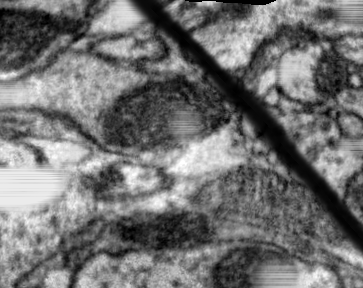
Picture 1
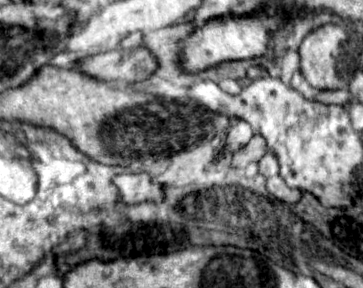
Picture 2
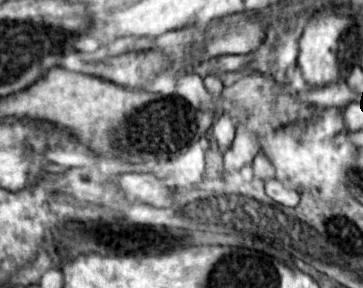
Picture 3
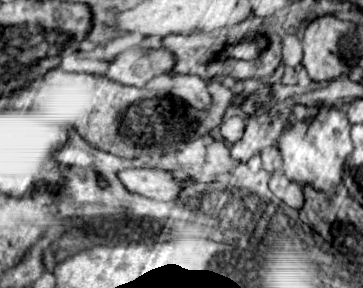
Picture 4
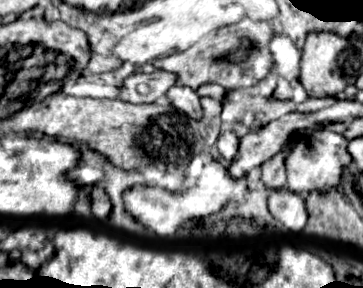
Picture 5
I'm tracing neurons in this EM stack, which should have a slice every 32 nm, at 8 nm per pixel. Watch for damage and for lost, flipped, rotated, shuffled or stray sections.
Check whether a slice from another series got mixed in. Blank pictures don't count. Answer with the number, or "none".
none

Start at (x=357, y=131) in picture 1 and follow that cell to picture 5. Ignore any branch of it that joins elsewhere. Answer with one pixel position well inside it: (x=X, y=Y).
(x=361, y=127)

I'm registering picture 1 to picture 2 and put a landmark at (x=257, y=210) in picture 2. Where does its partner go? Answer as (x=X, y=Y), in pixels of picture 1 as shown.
(x=281, y=197)

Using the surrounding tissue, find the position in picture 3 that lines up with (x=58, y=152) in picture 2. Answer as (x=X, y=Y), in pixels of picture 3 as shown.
(x=54, y=144)

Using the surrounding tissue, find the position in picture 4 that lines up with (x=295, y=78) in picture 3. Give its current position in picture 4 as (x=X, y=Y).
(x=300, y=79)

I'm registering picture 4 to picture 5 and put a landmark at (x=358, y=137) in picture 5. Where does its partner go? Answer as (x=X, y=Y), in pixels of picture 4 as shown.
(x=358, y=120)

